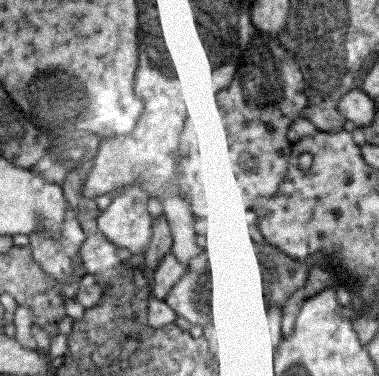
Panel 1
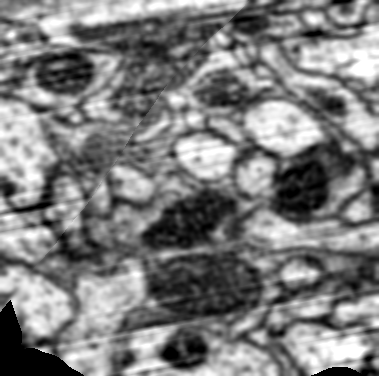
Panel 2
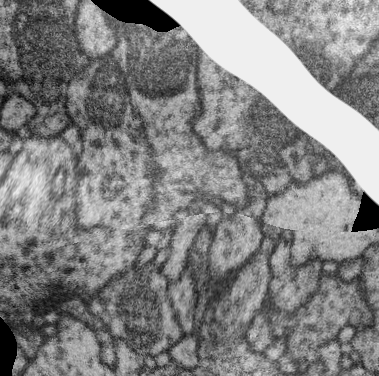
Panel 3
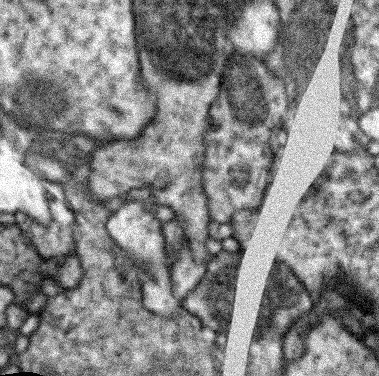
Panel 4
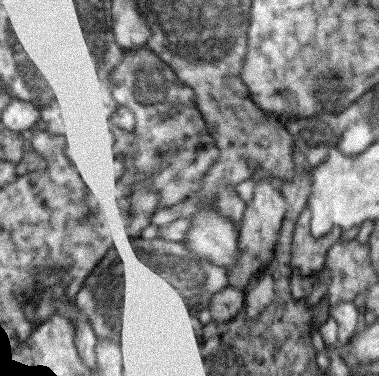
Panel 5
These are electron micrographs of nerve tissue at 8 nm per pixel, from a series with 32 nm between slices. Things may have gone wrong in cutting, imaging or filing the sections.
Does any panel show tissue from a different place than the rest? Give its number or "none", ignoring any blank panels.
2

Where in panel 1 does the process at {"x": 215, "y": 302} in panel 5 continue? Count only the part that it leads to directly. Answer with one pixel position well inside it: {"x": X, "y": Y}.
{"x": 159, "y": 313}

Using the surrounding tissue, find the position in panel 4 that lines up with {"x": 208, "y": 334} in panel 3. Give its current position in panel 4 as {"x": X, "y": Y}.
{"x": 129, "y": 274}

